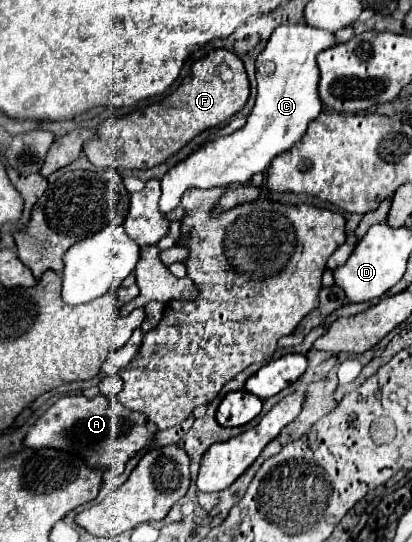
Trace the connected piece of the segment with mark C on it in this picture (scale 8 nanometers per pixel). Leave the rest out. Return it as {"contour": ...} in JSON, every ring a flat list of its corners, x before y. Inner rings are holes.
{"contour":[[305,22,277,26,277,30,273,30,265,50,255,60,255,66,257,66,257,100,255,100,255,106,253,106,253,110,251,110,251,114,247,118,247,124,243,128,235,130,229,136,223,136,223,138,217,138,217,140,209,142,199,152,191,154,189,158,185,158,177,166,173,166,161,178,163,194,161,194,159,210,163,214,167,214,173,208,177,208,183,192,187,188,191,188,191,186,195,186,195,188,213,188,213,186,223,186,223,184,243,184,253,174,263,172,277,154,289,150,289,146,299,142,301,136,307,130,307,124,313,118,317,118,321,108,323,108,321,98,319,98,319,90,317,90,317,86,319,86,319,68,317,68,315,58,317,58,319,52,323,52,323,50,327,50,327,48,331,48,335,44,337,44,337,38,335,38,333,32,311,28]]}

